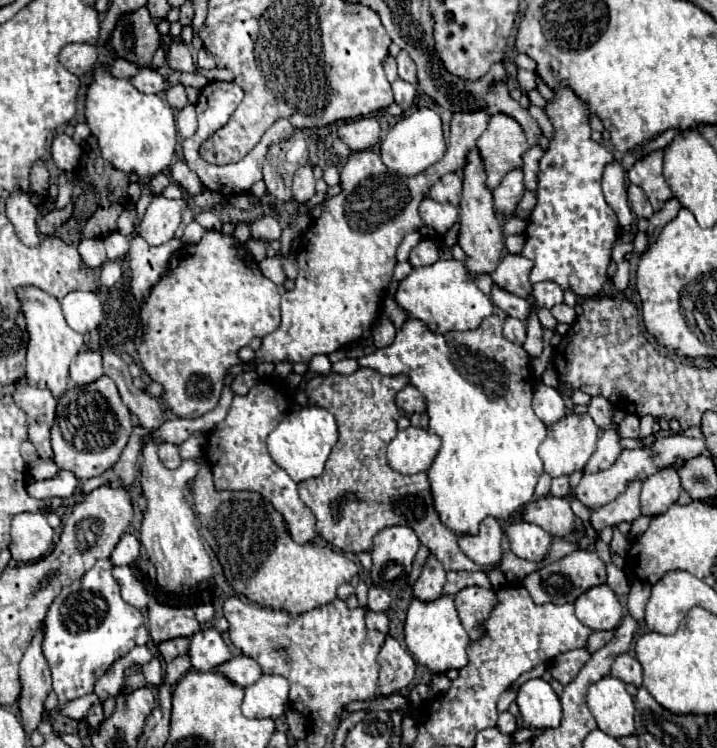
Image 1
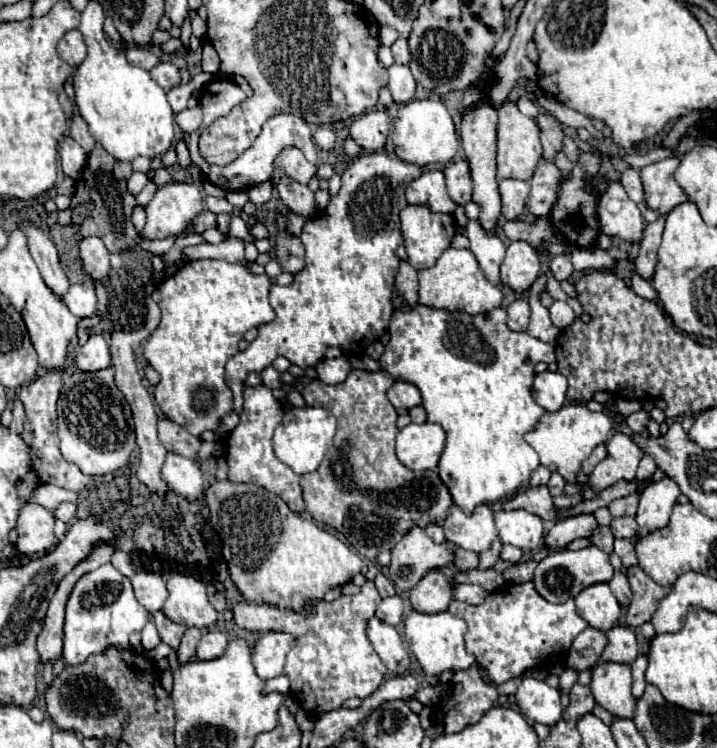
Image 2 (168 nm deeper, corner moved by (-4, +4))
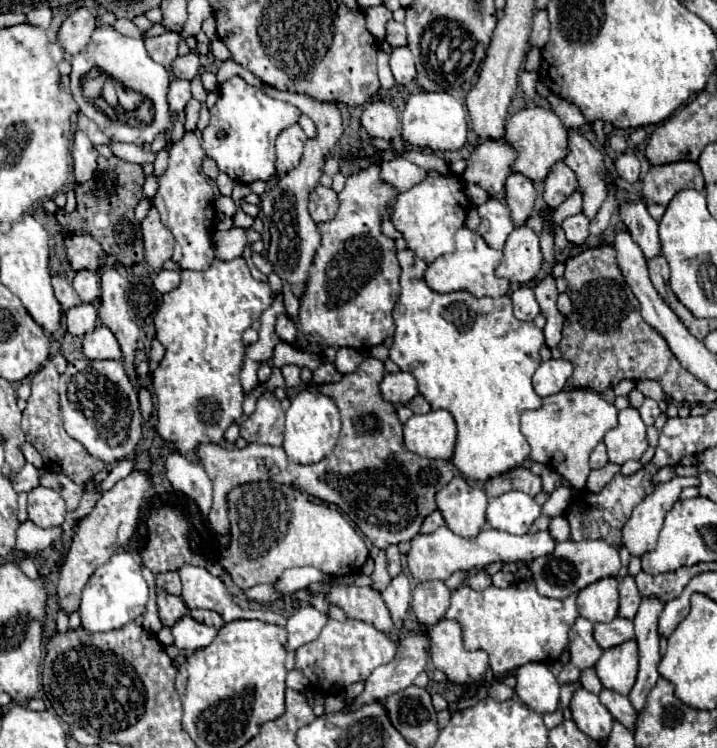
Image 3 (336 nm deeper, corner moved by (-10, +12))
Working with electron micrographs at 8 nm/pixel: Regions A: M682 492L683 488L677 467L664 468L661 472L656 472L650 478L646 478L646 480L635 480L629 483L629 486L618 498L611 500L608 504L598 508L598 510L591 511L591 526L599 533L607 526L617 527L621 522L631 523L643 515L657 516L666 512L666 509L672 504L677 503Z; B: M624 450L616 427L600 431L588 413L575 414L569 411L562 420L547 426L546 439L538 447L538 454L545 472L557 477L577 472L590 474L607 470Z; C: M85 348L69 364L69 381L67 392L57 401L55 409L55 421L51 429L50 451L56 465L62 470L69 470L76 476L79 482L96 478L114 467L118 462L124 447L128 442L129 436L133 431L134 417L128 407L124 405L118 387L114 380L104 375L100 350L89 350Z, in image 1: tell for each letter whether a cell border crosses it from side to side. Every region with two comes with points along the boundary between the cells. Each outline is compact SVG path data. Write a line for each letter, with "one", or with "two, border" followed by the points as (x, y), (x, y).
A: two, border (643, 481), (640, 486), (639, 496), (642, 515)
B: two, border (600, 431), (596, 448), (582, 468), (582, 471)
C: two, border (103, 375), (84, 385), (72, 385)

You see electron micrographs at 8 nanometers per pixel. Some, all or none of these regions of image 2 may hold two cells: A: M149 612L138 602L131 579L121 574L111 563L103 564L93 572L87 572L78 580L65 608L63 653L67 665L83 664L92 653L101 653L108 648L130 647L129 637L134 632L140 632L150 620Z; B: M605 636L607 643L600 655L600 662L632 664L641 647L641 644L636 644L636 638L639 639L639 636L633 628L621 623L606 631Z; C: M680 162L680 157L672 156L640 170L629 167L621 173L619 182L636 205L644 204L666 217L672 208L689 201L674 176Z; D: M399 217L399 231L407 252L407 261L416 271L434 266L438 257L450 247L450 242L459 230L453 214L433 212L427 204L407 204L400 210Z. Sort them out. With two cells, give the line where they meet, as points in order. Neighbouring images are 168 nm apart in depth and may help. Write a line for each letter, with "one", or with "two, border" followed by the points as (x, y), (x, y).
A: one
B: one
C: two, border (639, 170), (642, 187), (644, 203)
D: one

